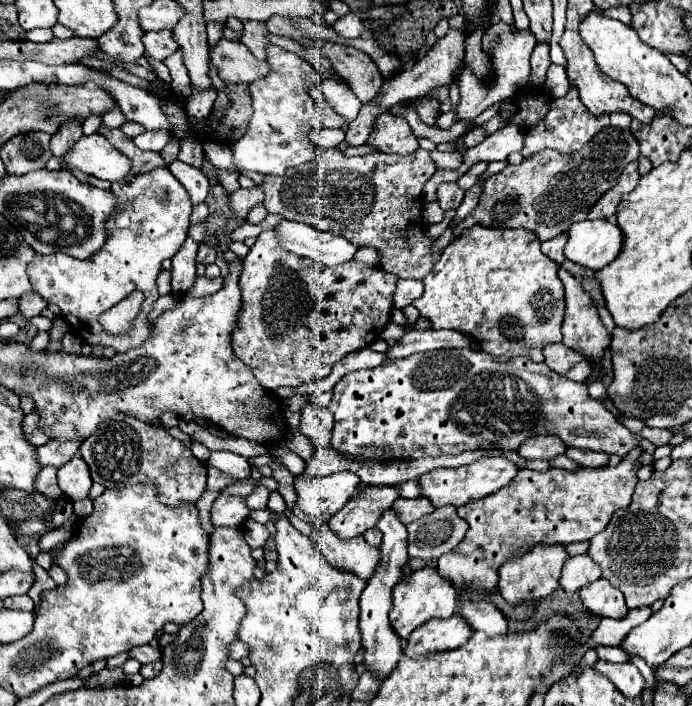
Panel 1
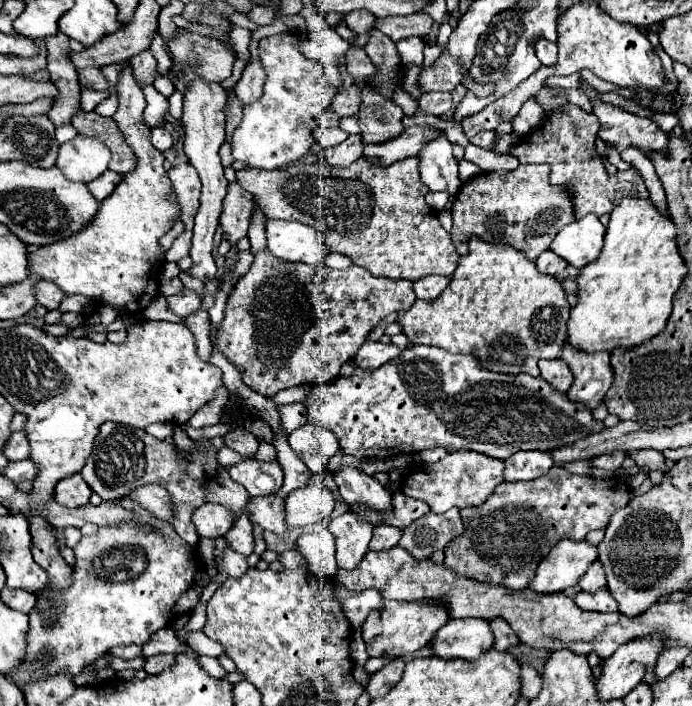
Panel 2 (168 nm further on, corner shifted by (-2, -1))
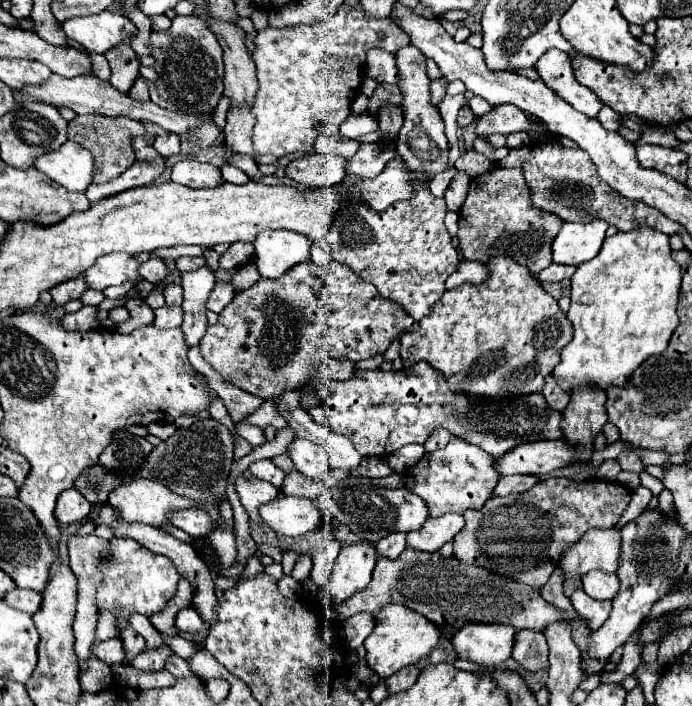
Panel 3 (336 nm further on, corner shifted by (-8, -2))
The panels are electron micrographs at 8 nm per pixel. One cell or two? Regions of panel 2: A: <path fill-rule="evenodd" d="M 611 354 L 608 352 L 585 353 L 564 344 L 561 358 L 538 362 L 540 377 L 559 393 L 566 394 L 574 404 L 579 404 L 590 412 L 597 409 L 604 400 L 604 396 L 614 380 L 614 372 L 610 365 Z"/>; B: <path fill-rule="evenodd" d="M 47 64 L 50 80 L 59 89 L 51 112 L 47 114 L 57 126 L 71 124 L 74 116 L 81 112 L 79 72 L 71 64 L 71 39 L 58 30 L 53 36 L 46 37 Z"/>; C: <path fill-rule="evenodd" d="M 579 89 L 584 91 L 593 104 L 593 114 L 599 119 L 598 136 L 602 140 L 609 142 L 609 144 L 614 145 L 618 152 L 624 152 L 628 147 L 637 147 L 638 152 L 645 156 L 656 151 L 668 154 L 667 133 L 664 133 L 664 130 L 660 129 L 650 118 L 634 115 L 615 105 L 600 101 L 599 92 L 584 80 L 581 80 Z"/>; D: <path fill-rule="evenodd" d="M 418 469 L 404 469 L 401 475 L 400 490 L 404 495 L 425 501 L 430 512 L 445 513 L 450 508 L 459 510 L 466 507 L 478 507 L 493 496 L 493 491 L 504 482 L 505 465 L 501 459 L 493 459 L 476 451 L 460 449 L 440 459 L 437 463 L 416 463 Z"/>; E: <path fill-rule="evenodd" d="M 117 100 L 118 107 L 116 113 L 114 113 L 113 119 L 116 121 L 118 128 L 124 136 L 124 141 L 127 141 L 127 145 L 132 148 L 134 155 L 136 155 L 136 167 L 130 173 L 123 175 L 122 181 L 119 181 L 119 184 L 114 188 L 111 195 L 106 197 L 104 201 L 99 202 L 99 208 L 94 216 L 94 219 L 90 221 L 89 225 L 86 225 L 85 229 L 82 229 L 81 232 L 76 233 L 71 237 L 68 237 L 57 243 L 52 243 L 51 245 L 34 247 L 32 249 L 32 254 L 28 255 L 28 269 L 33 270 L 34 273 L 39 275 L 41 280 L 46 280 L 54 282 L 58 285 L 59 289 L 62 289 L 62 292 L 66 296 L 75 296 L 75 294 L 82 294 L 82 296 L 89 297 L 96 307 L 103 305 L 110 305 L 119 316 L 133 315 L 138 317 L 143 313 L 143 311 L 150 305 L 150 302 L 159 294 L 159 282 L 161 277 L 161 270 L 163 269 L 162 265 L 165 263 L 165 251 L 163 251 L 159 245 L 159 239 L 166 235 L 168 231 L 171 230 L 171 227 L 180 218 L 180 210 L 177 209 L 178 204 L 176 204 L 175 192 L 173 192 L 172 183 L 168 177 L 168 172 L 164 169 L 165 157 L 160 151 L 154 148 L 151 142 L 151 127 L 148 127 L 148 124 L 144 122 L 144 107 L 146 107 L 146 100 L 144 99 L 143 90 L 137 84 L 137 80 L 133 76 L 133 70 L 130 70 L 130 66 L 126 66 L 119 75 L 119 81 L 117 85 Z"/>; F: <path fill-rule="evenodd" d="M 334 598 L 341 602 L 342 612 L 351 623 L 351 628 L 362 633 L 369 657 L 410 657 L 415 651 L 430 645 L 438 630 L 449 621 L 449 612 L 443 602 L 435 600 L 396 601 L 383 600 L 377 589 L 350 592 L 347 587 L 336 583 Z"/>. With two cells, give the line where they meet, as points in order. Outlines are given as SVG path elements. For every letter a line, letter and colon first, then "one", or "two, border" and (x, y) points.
A: two, border (561, 357), (567, 364), (573, 377), (565, 393)
B: one
C: one
D: one
E: one
F: two, border (382, 599), (380, 606), (376, 610), (371, 611), (366, 617), (361, 625), (361, 631)

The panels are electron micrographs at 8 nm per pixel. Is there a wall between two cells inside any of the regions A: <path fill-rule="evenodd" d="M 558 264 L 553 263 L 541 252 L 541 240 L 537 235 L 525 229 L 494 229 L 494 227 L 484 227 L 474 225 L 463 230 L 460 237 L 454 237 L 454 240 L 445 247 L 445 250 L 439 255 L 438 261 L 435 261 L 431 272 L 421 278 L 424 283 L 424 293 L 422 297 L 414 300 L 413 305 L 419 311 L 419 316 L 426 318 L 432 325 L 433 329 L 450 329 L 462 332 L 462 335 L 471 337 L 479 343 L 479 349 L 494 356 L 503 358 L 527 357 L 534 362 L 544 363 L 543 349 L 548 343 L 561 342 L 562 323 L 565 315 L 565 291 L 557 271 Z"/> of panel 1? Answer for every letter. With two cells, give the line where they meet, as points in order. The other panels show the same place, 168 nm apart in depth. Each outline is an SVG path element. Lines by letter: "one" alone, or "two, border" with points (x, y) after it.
A: one

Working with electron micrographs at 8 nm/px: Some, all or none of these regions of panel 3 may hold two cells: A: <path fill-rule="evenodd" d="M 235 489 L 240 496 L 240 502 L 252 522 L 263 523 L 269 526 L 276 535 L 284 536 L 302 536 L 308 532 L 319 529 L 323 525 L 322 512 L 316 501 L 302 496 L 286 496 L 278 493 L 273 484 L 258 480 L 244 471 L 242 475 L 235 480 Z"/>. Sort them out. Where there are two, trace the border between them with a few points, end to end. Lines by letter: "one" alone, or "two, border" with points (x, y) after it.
A: two, border (279, 496), (263, 504), (258, 509), (263, 522)

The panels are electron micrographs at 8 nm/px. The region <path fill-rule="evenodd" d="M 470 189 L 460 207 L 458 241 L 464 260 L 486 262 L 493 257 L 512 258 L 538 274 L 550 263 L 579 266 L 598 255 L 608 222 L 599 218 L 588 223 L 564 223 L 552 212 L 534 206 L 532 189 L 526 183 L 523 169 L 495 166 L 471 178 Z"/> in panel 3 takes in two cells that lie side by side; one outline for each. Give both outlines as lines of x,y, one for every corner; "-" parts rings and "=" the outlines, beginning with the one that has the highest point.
496,165
471,179
458,220
457,237
464,260
486,262
499,256
512,258
535,275
550,266
552,242
565,224
564,219
534,206
532,189
526,183
523,169
=
599,218
588,223
565,223
552,242
552,261
555,264
579,266
598,255
608,222

